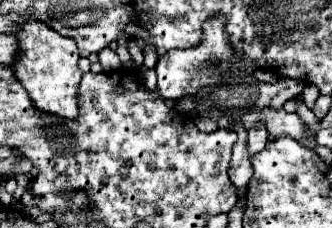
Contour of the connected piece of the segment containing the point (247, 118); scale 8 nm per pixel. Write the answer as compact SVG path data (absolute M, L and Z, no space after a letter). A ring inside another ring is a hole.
M265 109L259 113L245 113L241 117L243 127L249 131L253 127L265 127L269 137L293 137L297 141L303 143L303 131L307 129L307 125L299 119L297 113L287 113L283 109L273 111L273 109Z

